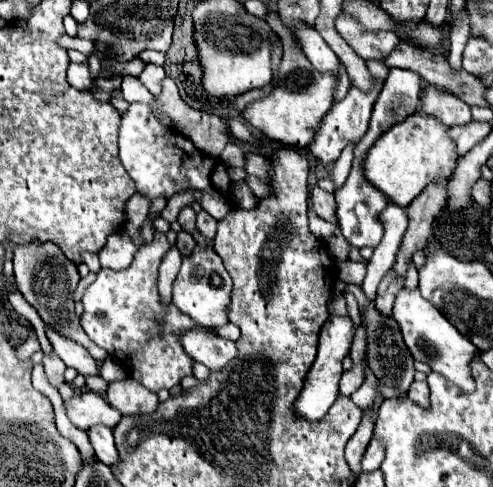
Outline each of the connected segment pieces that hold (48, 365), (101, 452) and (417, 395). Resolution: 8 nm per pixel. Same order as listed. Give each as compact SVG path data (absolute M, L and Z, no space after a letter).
M44 356L44 372L46 372L46 378L48 382L54 386L54 388L60 388L64 382L64 372L66 372L66 364L56 356Z
M94 426L88 430L90 442L94 446L96 458L106 464L106 466L116 466L120 464L120 454L116 452L116 444L114 444L114 436L112 430L106 426Z
M414 382L410 386L410 390L408 390L408 398L414 400L414 402L418 402L424 408L428 408L428 404L430 404L428 402L428 396L430 396L430 390L428 390L428 384L426 382Z

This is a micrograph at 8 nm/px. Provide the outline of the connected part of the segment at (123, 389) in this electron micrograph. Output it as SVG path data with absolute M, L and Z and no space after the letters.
M132 378L110 382L106 398L122 414L148 414L158 406L158 396Z

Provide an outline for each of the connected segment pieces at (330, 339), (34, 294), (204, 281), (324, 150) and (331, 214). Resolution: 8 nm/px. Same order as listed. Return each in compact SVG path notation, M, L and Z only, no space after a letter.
M330 316L324 324L324 328L320 330L320 344L318 344L318 356L312 364L312 370L306 376L304 388L298 396L298 400L294 402L294 410L306 418L306 420L320 420L326 416L328 408L334 404L336 396L338 396L338 382L342 376L342 360L350 354L350 346L356 334L356 324L352 322L350 316Z
M32 240L26 244L14 244L14 274L16 274L18 290L38 310L40 318L48 326L56 328L60 334L82 344L96 362L104 362L108 358L104 348L100 348L100 346L92 344L92 340L88 340L78 318L74 316L74 298L72 296L74 296L80 276L78 276L76 264L70 262L56 244L40 242L40 240Z
M196 244L192 254L182 258L180 272L174 280L172 304L180 312L184 312L192 320L196 320L196 324L200 324L204 328L216 328L216 326L224 326L228 322L226 308L230 304L230 292L232 292L232 280L222 264L222 258L212 248Z
M380 78L372 80L372 88L370 88L368 92L362 92L362 90L358 90L356 86L352 86L350 92L348 92L348 96L346 96L344 100L336 102L336 104L332 106L332 112L328 112L328 116L324 116L324 120L322 120L322 124L320 124L320 128L318 128L320 132L316 132L314 142L308 146L310 152L312 152L320 162L332 164L348 144L358 142L358 140L364 136L364 132L366 132L366 128L368 128L368 122L370 122L370 114L372 114L374 102L378 100L378 96L380 96L380 92L382 92L382 84L384 84L384 80L380 80Z
M318 186L310 190L310 200L312 200L312 210L324 218L326 222L336 222L336 202L332 192L324 192Z

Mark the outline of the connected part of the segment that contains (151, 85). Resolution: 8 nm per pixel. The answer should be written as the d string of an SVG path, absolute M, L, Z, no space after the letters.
M146 64L138 78L142 80L142 84L144 84L154 96L160 96L160 92L162 92L162 80L166 78L166 72L164 72L162 66Z

